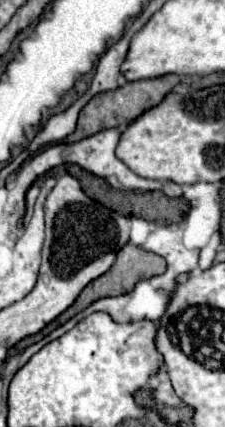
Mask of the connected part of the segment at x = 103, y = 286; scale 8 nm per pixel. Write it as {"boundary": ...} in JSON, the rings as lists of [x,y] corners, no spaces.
{"boundary":[[[127,243],[127,247],[119,251],[119,259],[115,259],[111,271],[107,271],[107,275],[101,275],[99,279],[95,279],[95,283],[89,283],[81,291],[79,299],[67,309],[63,321],[77,315],[85,307],[89,307],[93,301],[109,295],[129,293],[133,291],[137,281],[151,279],[155,275],[161,275],[163,271],[165,271],[163,257],[149,253],[143,247],[137,247],[133,243]]]}

